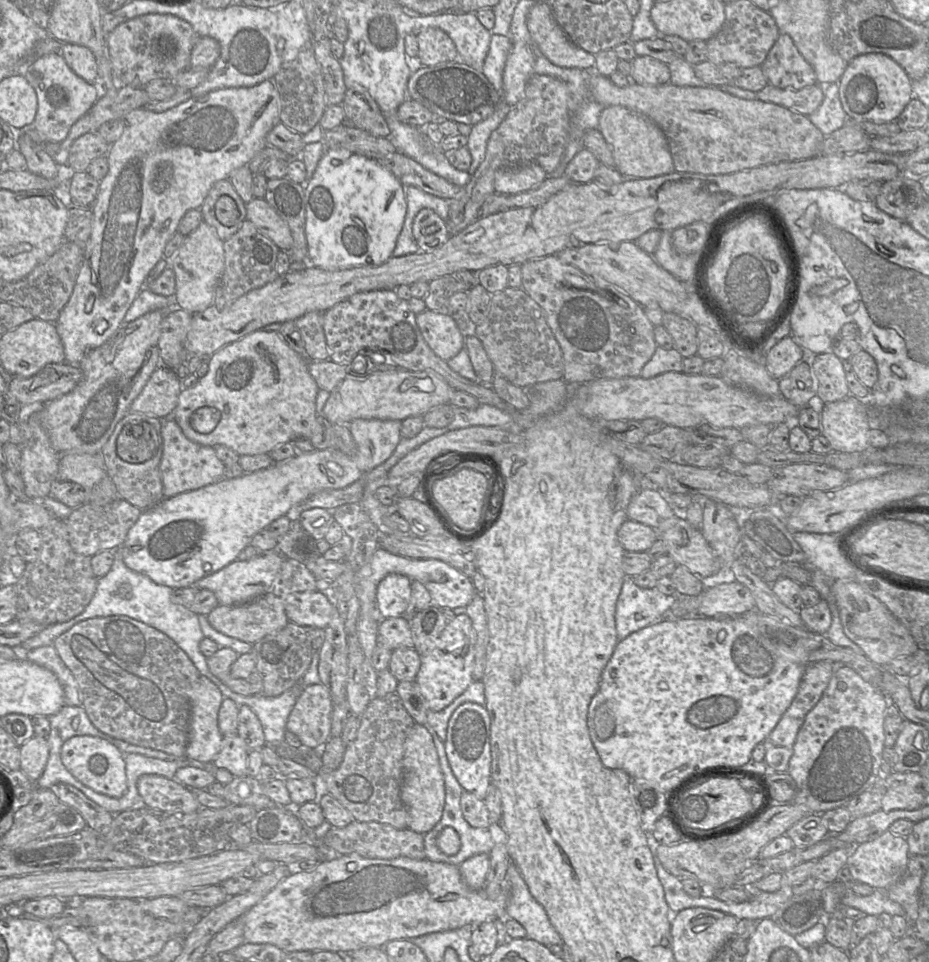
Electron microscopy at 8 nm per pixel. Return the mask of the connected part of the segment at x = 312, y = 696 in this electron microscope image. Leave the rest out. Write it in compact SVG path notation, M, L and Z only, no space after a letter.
M322 684L302 688L288 717L286 729L297 735L303 746L320 750L329 740L334 704Z

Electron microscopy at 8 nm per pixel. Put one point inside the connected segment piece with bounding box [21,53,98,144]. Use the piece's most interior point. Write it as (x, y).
(63, 97)

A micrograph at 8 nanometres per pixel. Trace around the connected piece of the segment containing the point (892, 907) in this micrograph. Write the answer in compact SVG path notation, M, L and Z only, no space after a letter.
M875 890L870 896L846 893L842 896L840 905L858 909L866 915L879 916L888 913L891 916L905 916L904 908L888 897L887 890Z

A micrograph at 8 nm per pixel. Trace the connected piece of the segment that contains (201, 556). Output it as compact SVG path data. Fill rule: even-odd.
M355 419L348 424L348 428L350 429L351 435L357 445L357 452L355 455L346 455L336 448L314 450L308 453L297 453L295 456L286 461L274 462L270 467L266 469L262 469L252 473L244 473L237 478L222 478L213 484L201 487L199 489L183 492L169 498L164 498L153 507L142 511L137 522L130 528L125 542L122 546L120 546L122 547L122 556L125 565L135 572L142 573L148 576L156 584L166 585L173 589L190 587L193 585L194 582L200 580L201 578L206 577L227 566L228 564L237 559L239 553L250 544L253 536L257 534L260 530L265 529L271 522L273 522L277 518L290 513L296 505L302 503L312 495L323 490L342 489L351 485L357 480L362 479L366 473L384 463L391 456L401 439L401 421L398 420ZM205 563L211 564L211 570L208 572L204 568Z

